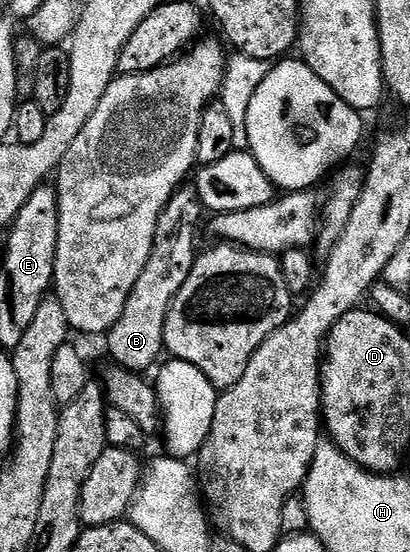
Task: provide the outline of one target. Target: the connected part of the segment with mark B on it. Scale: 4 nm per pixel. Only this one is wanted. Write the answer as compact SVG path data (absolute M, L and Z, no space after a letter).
M180 187L169 199L165 211L161 211L149 263L145 263L145 271L141 271L125 303L121 319L117 319L115 326L105 335L107 349L111 352L110 360L121 368L146 374L147 368L151 364L154 366L160 360L159 356L164 356L163 332L167 309L177 291L185 287L185 279L189 279L189 271L193 271L195 266L195 244L199 241L199 224L203 216L203 200L199 197L199 190L194 187Z

